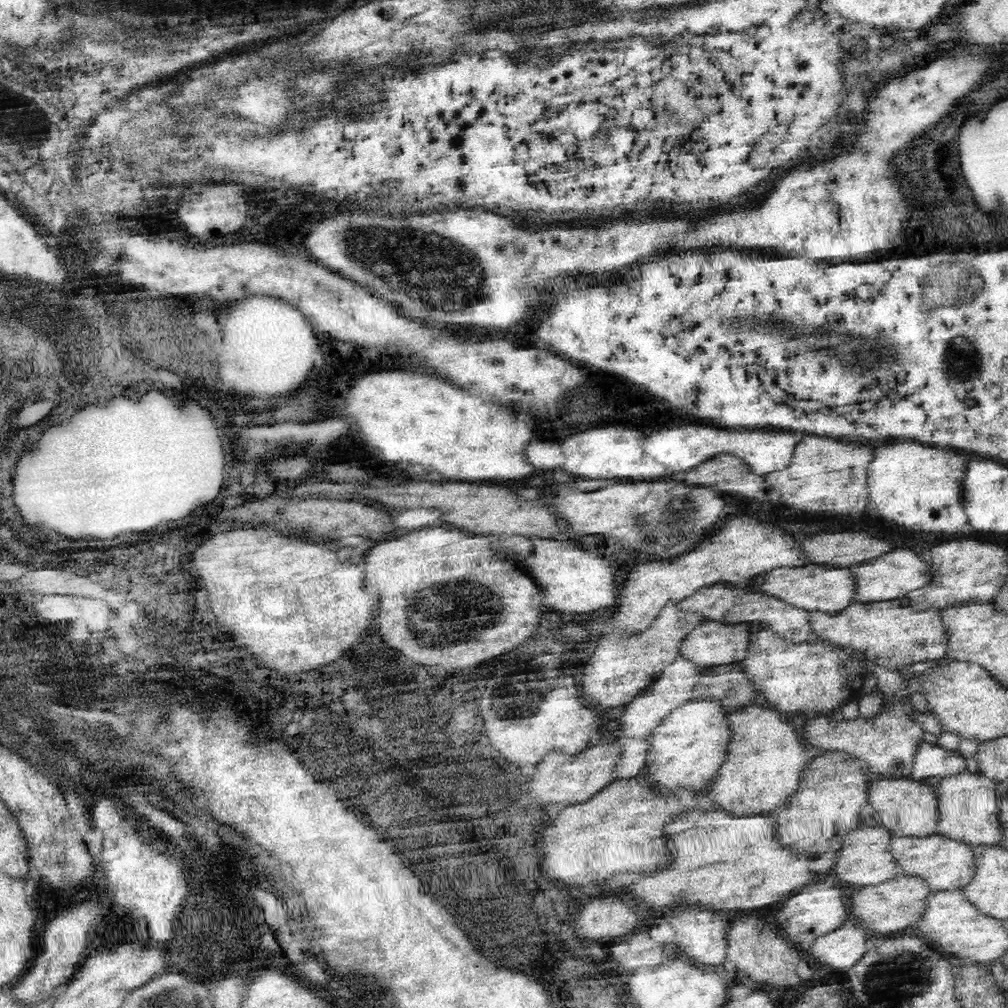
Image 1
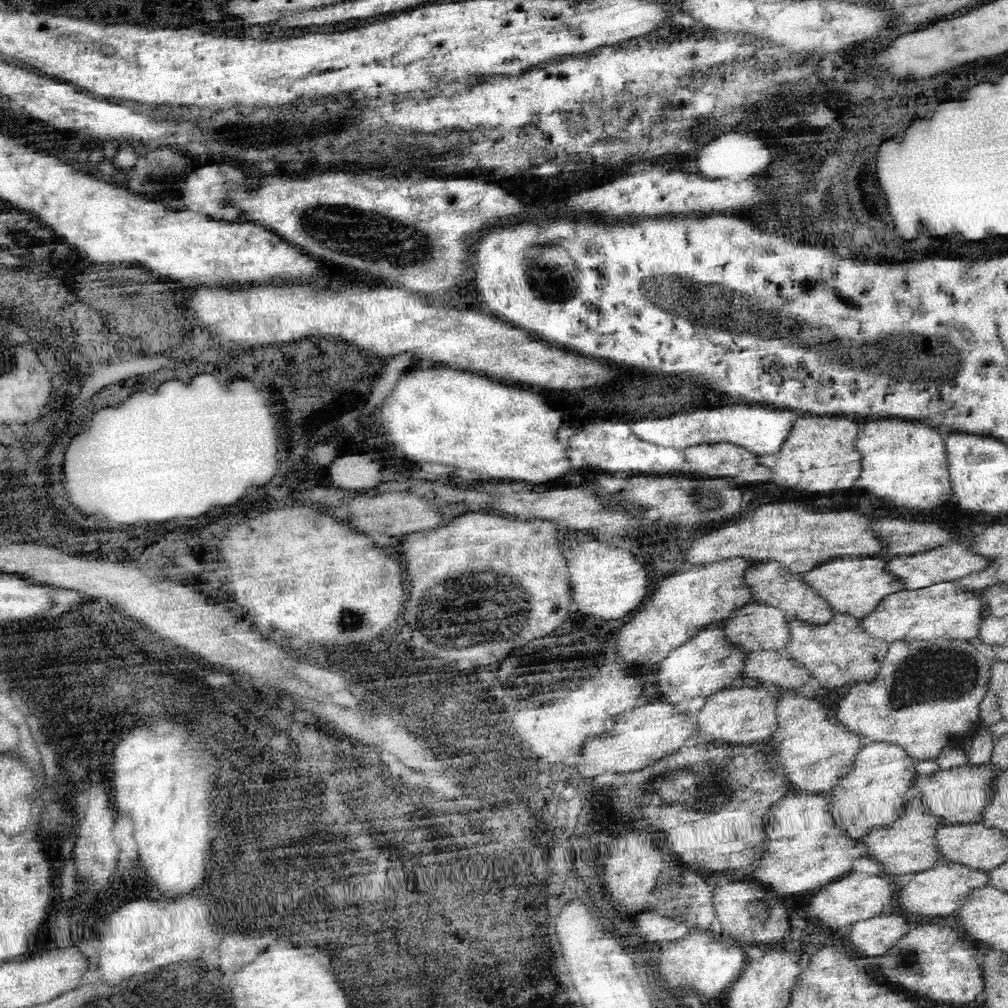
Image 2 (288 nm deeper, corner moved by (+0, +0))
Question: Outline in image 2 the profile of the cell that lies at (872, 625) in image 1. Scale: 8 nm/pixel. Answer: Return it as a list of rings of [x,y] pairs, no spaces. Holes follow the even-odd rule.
[[[954,582],[934,584],[916,592],[894,592],[880,600],[872,612],[858,620],[858,628],[874,638],[892,644],[912,644],[912,642],[938,642],[938,640],[972,640],[976,638],[976,628],[982,622],[982,604],[976,600],[974,592],[964,592],[956,588]]]

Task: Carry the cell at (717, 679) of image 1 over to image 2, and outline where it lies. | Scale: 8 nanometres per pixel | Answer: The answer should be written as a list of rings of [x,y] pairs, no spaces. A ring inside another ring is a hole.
[[[752,652],[744,656],[744,666],[740,672],[742,678],[758,680],[764,686],[776,686],[778,690],[798,690],[810,682],[810,676],[800,664],[786,660],[782,652]]]

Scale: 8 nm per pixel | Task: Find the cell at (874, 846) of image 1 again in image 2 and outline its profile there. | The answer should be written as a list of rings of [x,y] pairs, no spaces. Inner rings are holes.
[[[910,798],[904,816],[896,818],[892,822],[892,826],[880,826],[880,828],[868,830],[868,834],[862,838],[862,842],[866,846],[868,858],[874,858],[884,866],[884,876],[888,876],[892,880],[900,880],[900,878],[908,878],[912,874],[920,874],[924,870],[930,870],[932,866],[936,866],[940,862],[932,842],[934,842],[936,830],[942,826],[944,824],[938,824],[936,818],[926,816],[922,812],[918,800]]]

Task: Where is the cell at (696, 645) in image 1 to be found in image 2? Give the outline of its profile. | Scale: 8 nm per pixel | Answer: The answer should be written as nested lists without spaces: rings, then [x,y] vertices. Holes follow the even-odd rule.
[[[748,604],[744,608],[738,608],[736,612],[732,612],[724,622],[722,622],[722,638],[728,646],[740,648],[746,654],[752,652],[768,652],[768,650],[776,650],[782,652],[784,644],[788,642],[788,616],[786,612],[778,610],[778,608],[770,608],[764,604]]]

